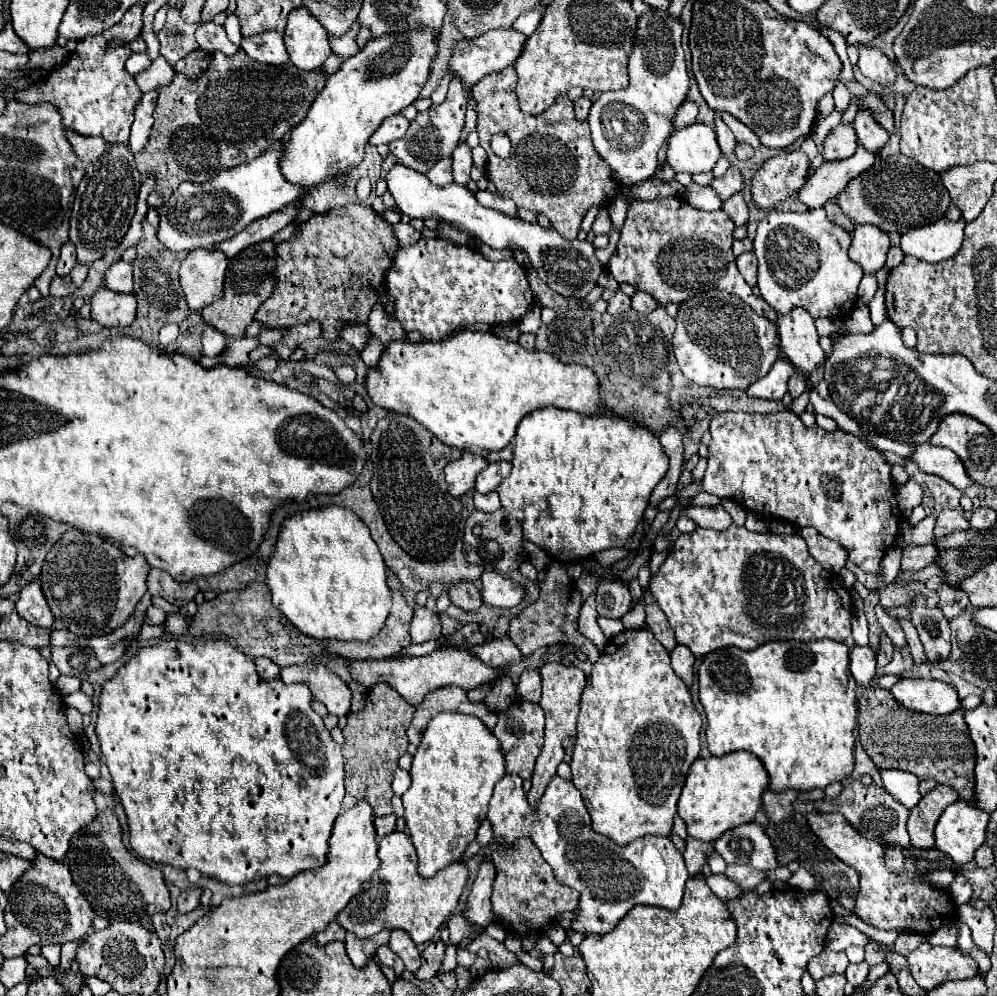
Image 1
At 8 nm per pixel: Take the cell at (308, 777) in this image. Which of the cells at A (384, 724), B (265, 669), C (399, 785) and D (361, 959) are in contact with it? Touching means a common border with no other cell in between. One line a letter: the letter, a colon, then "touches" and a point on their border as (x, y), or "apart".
A: touches (344, 768)
B: touches (259, 674)
C: apart
D: apart

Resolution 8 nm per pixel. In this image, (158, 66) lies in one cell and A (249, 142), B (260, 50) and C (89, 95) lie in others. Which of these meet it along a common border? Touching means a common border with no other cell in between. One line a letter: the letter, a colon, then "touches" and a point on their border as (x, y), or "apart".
A: touches (169, 83)
B: apart
C: touches (137, 85)

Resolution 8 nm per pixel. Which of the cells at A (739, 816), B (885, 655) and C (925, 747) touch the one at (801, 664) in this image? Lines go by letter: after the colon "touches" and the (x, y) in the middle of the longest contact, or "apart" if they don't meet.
A: touches (755, 756)
B: apart
C: touches (856, 709)

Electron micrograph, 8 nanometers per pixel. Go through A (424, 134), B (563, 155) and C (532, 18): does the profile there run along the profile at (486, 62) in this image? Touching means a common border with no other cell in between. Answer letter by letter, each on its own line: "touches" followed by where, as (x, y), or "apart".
A: touches (466, 106)
B: touches (474, 87)
C: touches (519, 32)

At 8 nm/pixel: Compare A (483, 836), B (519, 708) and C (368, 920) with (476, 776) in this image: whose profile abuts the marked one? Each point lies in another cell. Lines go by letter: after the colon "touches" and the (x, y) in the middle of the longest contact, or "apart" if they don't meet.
A: touches (479, 826)
B: touches (500, 749)
C: touches (417, 860)

